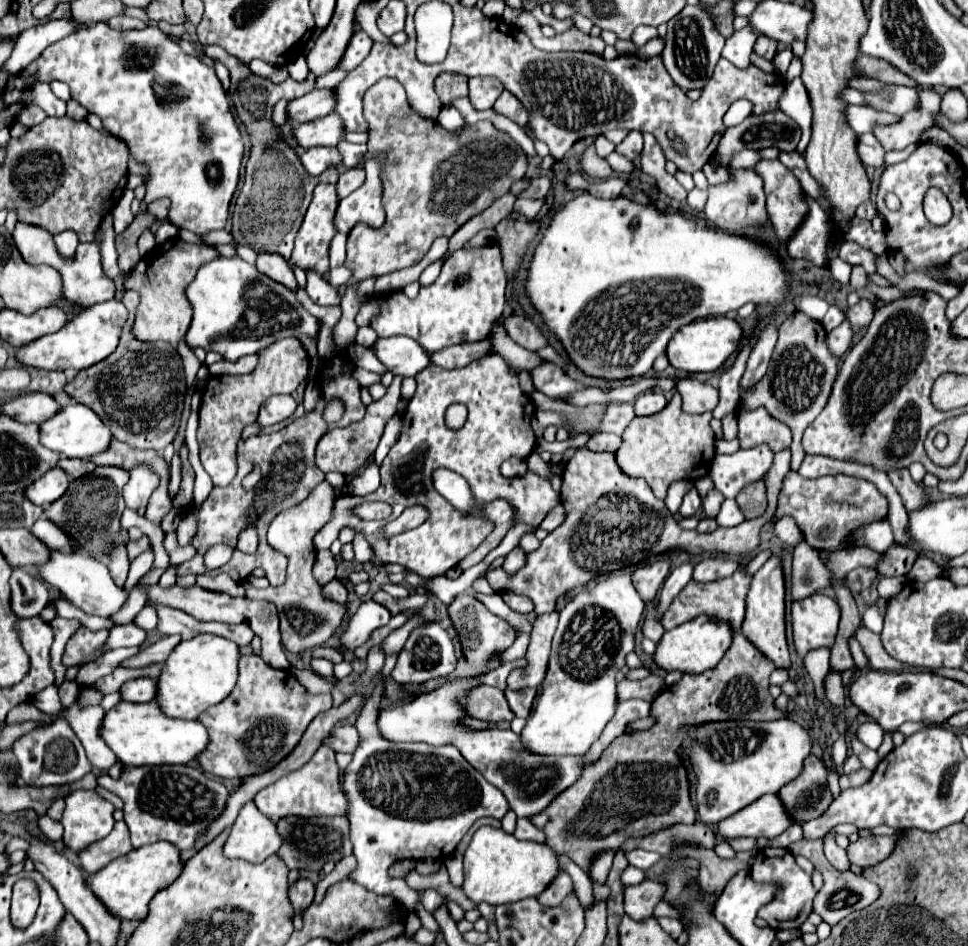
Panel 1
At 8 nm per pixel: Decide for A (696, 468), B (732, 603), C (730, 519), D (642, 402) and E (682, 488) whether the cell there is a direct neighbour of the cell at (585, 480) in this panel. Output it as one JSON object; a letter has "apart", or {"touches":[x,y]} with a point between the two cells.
{"A":{"touches":[635,477]},"B":{"touches":[746,554]},"C":{"touches":[731,526]},"D":"apart","E":{"touches":[669,509]}}

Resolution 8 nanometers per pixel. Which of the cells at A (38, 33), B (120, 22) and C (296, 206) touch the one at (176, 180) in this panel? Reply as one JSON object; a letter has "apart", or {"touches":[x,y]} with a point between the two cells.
{"A":{"touches":[46,48]},"B":{"touches":[114,28]},"C":{"touches":[229,98]}}

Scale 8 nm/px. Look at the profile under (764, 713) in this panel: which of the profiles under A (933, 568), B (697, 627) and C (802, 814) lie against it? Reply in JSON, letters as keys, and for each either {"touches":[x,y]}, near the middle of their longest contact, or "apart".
{"A":"apart","B":{"touches":[717,663]},"C":"apart"}

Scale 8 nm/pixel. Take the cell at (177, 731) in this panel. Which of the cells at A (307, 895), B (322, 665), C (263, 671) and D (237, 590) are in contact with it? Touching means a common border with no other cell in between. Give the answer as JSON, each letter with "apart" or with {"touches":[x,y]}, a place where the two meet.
{"A":"apart","B":"apart","C":{"touches":[207,736]},"D":"apart"}

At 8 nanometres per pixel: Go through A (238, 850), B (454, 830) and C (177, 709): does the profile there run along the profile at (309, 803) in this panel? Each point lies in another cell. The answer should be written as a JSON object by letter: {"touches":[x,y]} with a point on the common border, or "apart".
{"A":{"touches":[262,812]},"B":{"touches":[346,807]},"C":"apart"}

